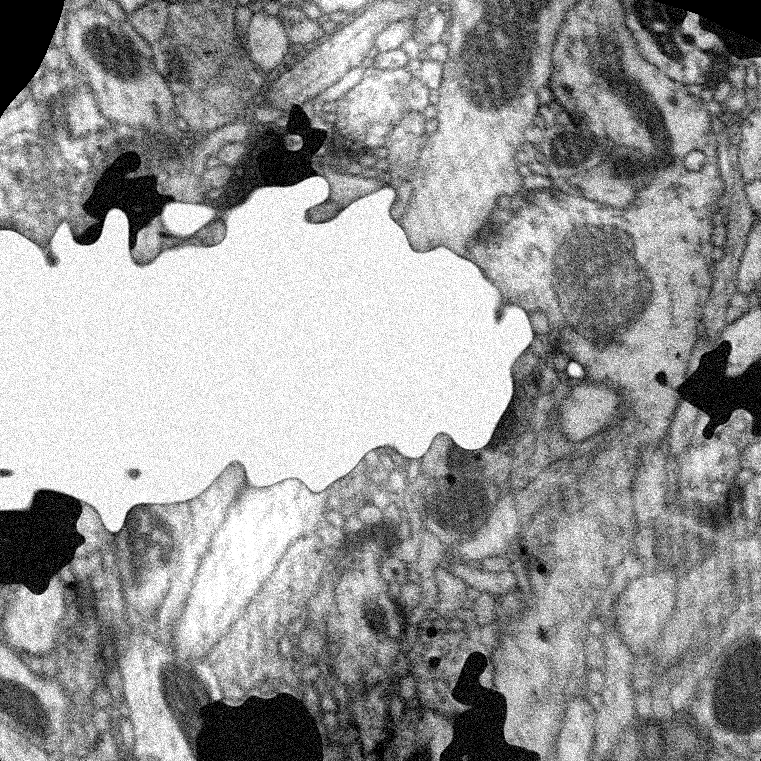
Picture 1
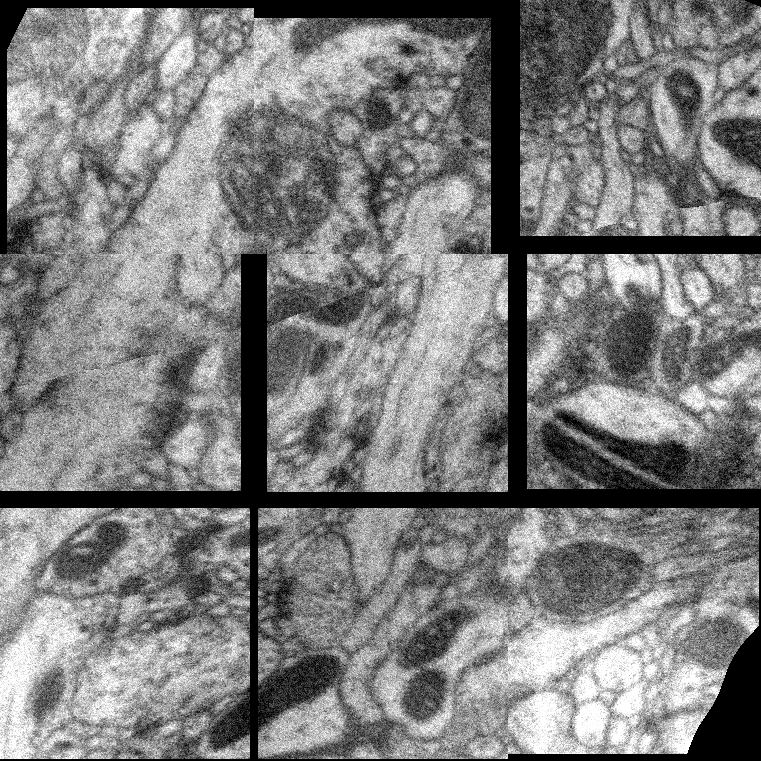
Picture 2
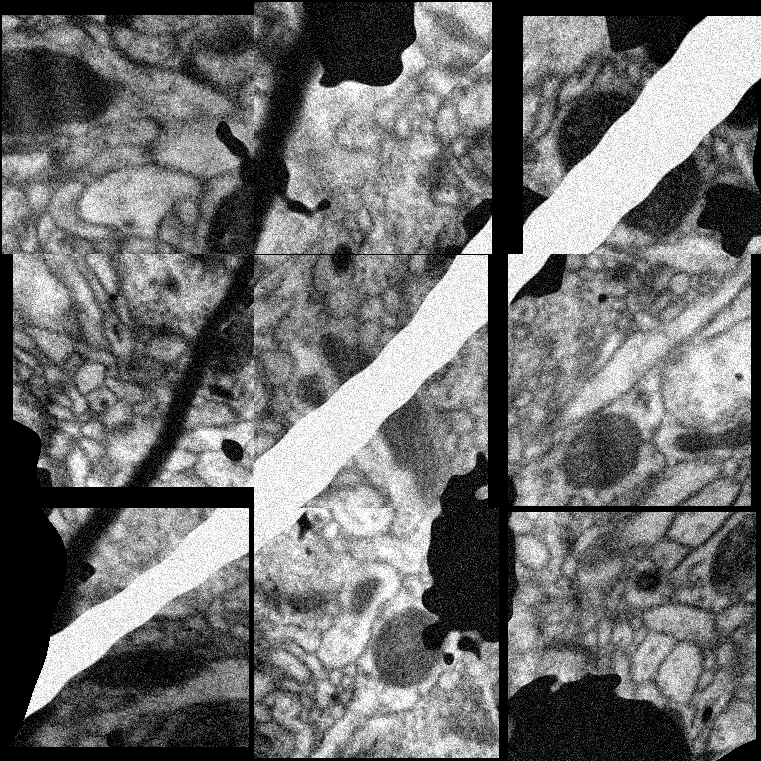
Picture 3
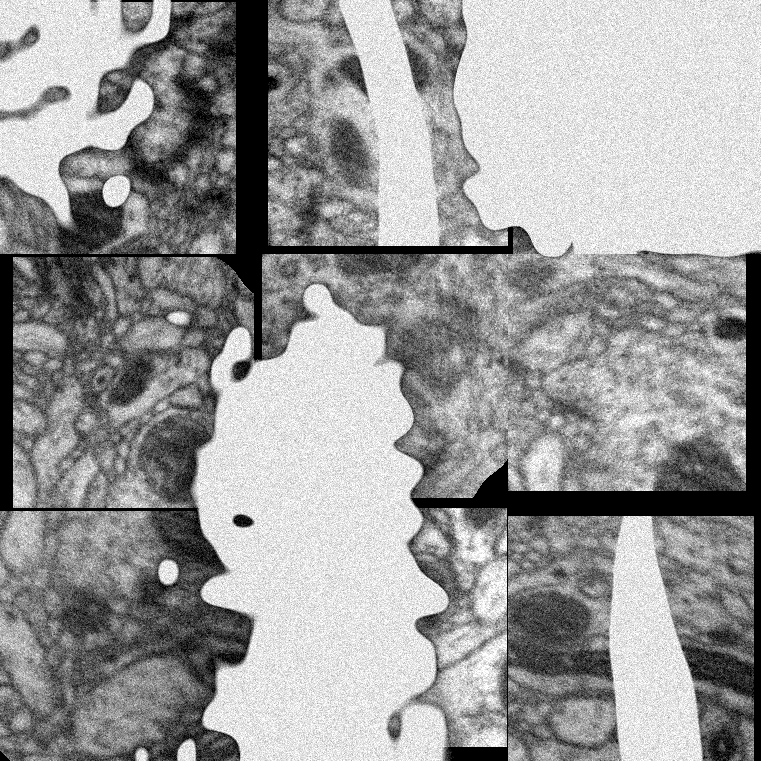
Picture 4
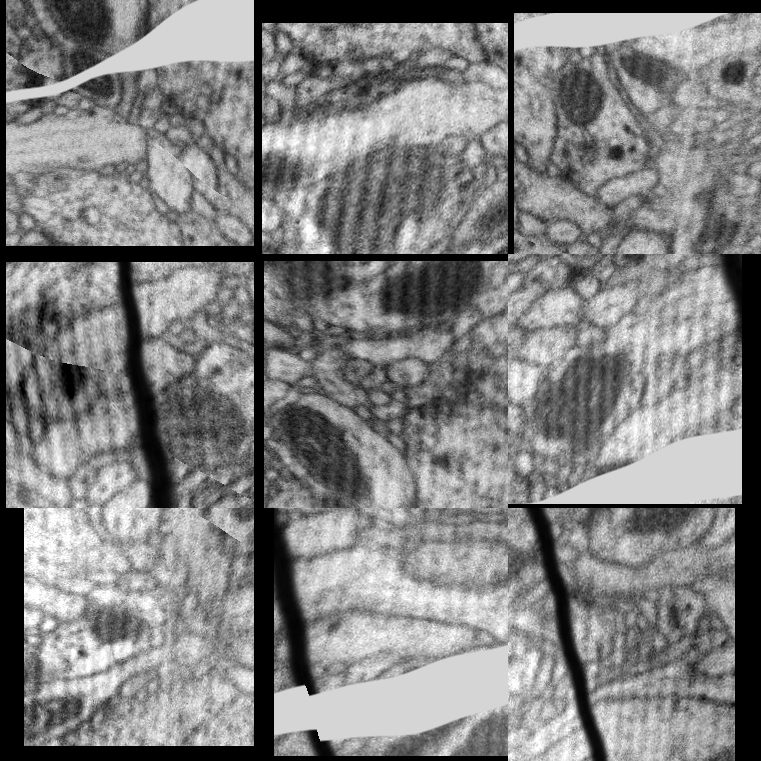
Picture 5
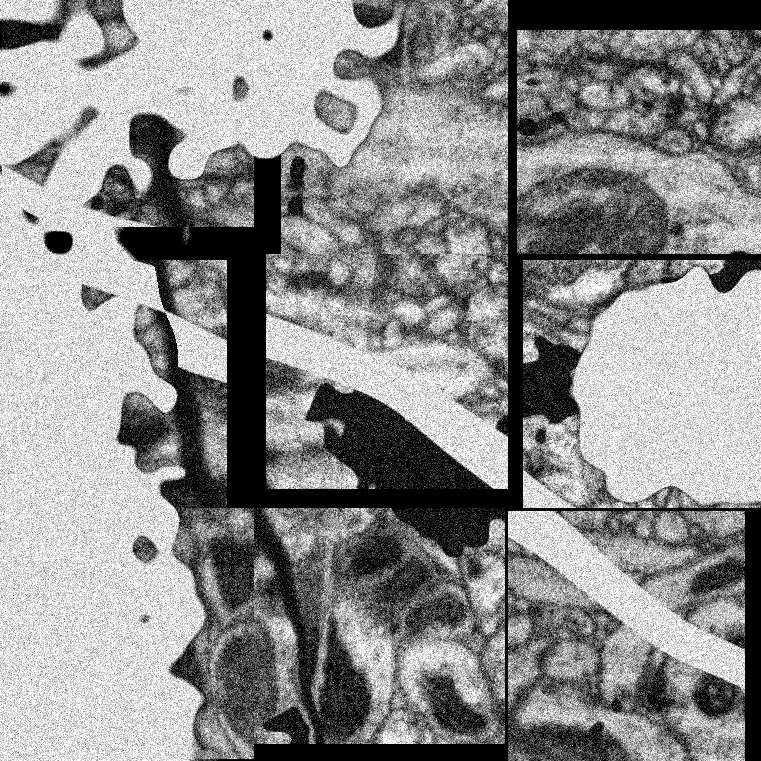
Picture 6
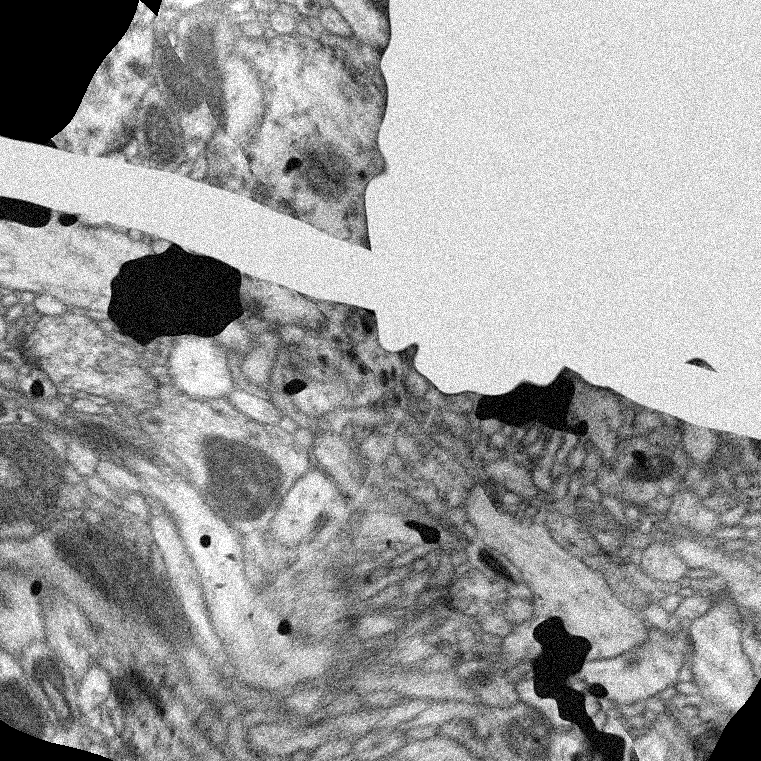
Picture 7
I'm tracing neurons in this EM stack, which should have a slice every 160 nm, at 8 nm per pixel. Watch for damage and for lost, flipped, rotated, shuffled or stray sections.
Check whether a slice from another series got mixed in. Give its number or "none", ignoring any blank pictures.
none

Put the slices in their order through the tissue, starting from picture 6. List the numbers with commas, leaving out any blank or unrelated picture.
6, 2, 1, 7, 5, 3, 4

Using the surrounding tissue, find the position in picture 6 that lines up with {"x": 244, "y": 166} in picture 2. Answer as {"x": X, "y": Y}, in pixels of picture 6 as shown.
{"x": 566, "y": 200}

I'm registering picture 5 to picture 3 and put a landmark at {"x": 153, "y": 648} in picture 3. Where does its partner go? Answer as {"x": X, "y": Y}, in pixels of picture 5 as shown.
{"x": 347, "y": 85}

